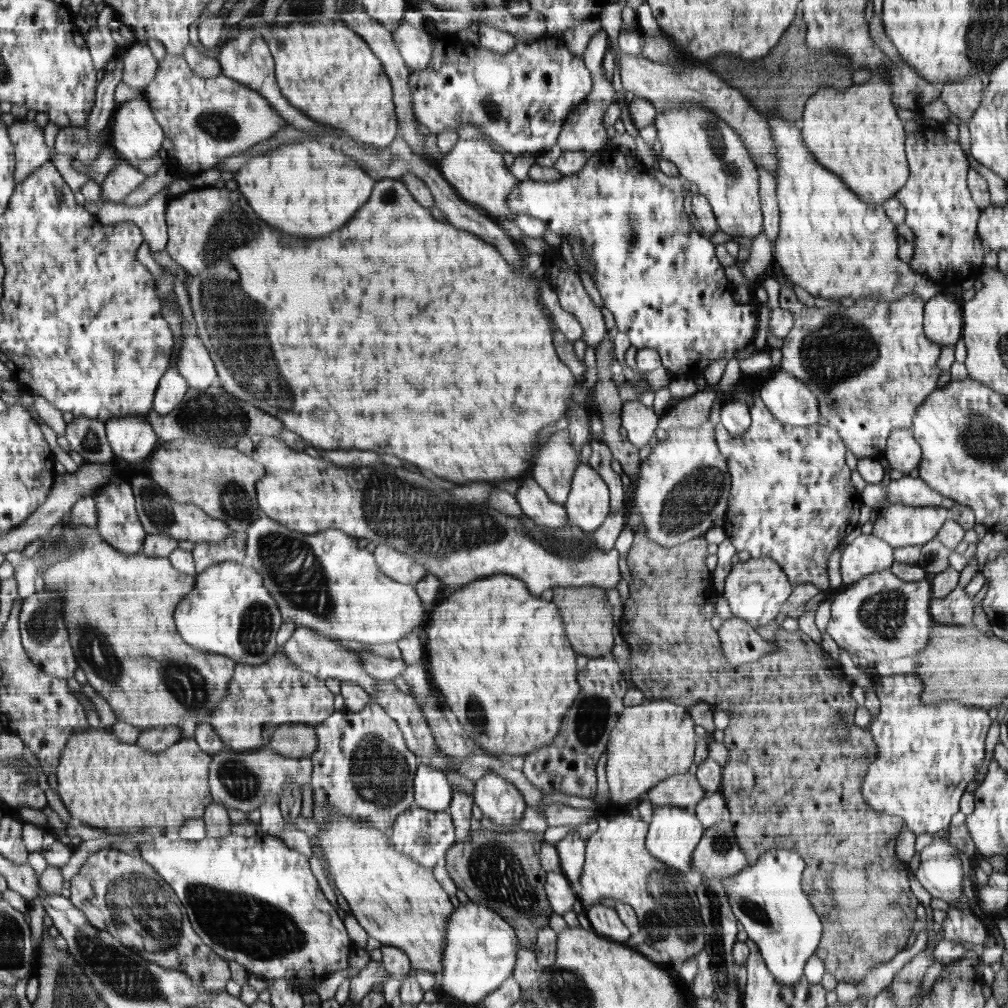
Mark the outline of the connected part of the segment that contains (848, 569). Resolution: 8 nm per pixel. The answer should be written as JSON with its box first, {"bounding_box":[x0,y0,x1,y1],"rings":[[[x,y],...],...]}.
{"bounding_box":[840,533,896,587],"rings":[[[872,533],[858,535],[840,556],[844,587],[863,581],[867,575],[896,567],[894,548]]]}

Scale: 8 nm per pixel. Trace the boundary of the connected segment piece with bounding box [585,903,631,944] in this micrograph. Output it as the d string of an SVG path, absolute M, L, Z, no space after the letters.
M598 903L585 909L585 913L596 933L622 944L631 938L629 928L621 921L615 908Z

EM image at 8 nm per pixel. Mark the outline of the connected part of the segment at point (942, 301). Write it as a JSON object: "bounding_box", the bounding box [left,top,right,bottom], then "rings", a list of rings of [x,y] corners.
{"bounding_box":[923,294,963,346],"rings":[[[944,294],[926,301],[923,316],[925,338],[940,344],[954,346],[962,338],[963,314],[961,303],[948,301]]]}

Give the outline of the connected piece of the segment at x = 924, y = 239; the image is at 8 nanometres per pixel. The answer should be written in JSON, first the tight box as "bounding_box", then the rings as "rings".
{"bounding_box":[895,126,984,287],"rings":[[[921,126],[912,135],[906,135],[905,155],[909,180],[895,197],[906,208],[904,222],[916,234],[910,267],[914,273],[924,273],[937,287],[962,286],[964,281],[977,277],[984,267],[984,248],[976,235],[981,209],[967,188],[971,170],[967,154],[943,132]]]}

